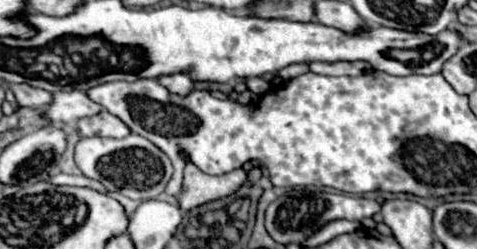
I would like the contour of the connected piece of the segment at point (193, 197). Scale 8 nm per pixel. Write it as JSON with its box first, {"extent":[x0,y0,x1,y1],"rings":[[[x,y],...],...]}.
{"extent":[179,163,247,209],"rings":[[[189,163],[185,167],[185,181],[183,191],[179,195],[179,205],[181,209],[193,209],[203,203],[233,195],[245,181],[247,173],[243,169],[235,169],[231,173],[215,177],[199,171],[193,163]]]}

